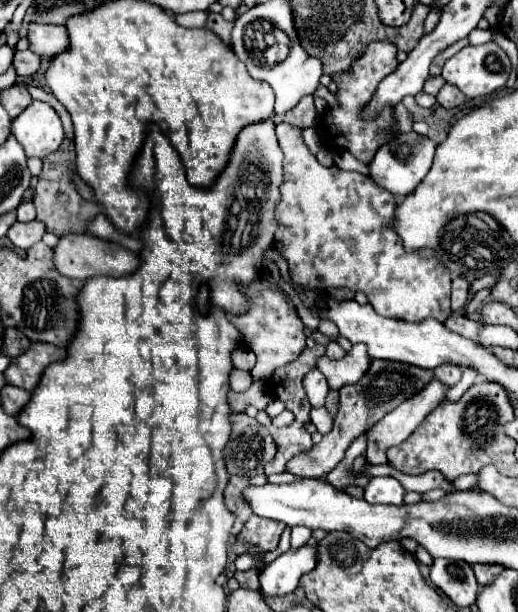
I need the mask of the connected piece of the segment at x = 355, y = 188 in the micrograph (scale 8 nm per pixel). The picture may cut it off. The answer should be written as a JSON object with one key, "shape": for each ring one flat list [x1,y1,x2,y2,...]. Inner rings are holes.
{"shape":[[277,124,275,132,279,138,279,146,285,154,283,184,279,188,281,202,275,206,275,220,277,236,283,244,283,256,289,262,291,282,303,290,329,290,335,284,337,288,349,286,349,290,353,292,363,292,369,298,369,304,385,318,405,322,421,322,425,318,435,318,439,322,445,322,451,316,451,272,431,250,407,252,403,248,399,234,391,228,397,198,385,188,377,186,369,176,363,176,359,172,347,172,337,166,321,166,317,158,307,150,301,128,291,124]]}

